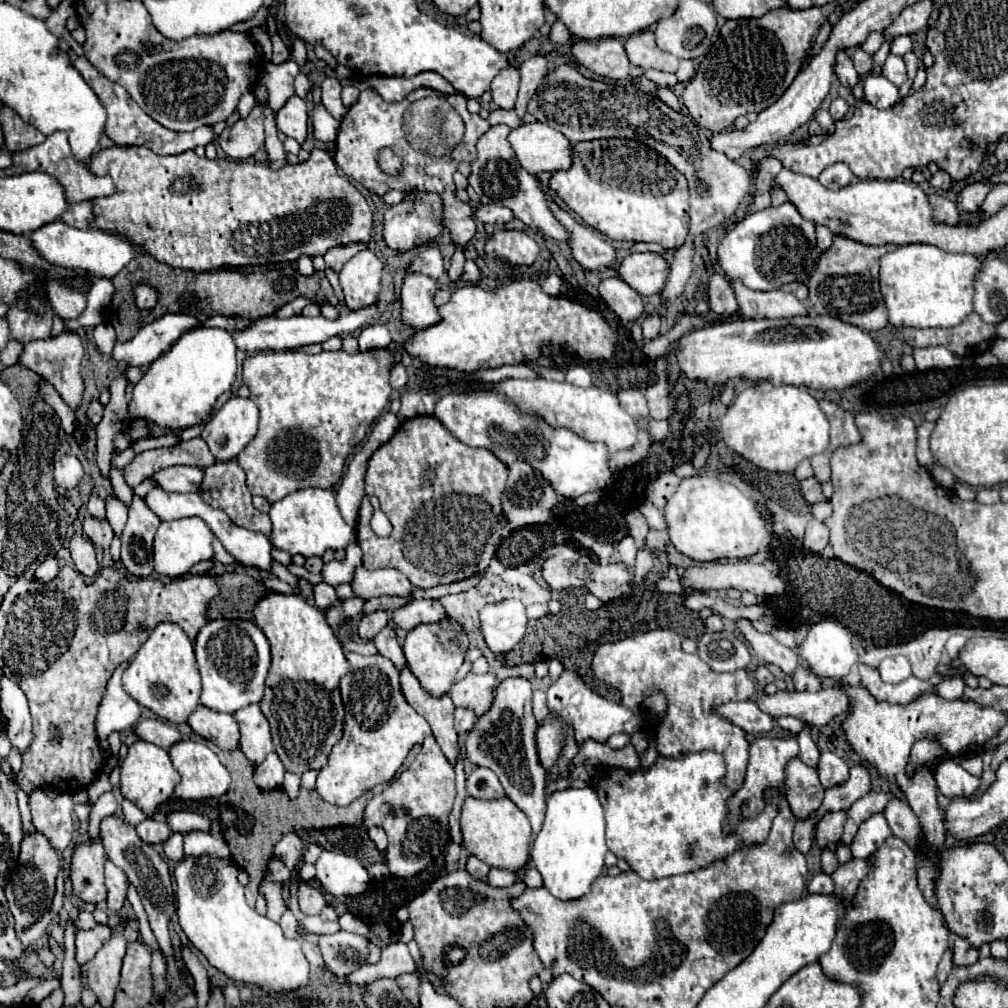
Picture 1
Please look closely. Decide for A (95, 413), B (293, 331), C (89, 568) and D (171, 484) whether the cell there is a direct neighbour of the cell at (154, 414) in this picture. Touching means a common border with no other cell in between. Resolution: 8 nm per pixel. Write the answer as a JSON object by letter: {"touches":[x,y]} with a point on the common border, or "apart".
{"A":"apart","B":{"touches":[235,343]},"C":"apart","D":"apart"}

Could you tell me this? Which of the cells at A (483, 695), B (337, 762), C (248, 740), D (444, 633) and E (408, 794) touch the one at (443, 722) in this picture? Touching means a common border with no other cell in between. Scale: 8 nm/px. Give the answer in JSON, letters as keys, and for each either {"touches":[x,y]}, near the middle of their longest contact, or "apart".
{"A":{"touches":[451,700]},"B":{"touches":[412,706]},"C":"apart","D":{"touches":[422,685]},"E":{"touches":[442,749]}}

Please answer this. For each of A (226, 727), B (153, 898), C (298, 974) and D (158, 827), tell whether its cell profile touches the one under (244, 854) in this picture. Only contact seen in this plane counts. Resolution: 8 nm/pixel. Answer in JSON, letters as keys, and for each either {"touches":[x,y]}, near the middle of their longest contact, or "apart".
{"A":{"touches":[229,750]},"B":"apart","C":{"touches":[246,900]},"D":"apart"}

